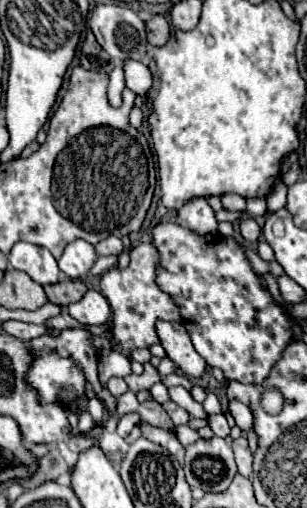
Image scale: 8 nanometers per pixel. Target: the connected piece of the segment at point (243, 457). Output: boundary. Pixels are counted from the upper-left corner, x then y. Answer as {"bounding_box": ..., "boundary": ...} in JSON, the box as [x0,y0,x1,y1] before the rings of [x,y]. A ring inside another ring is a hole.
{"bounding_box":[232,438,252,476],"boundary":[[[236,438],[232,442],[232,450],[234,450],[234,456],[236,456],[236,466],[238,466],[238,472],[242,476],[250,476],[252,474],[252,452],[248,448],[248,440],[246,438]]]}

